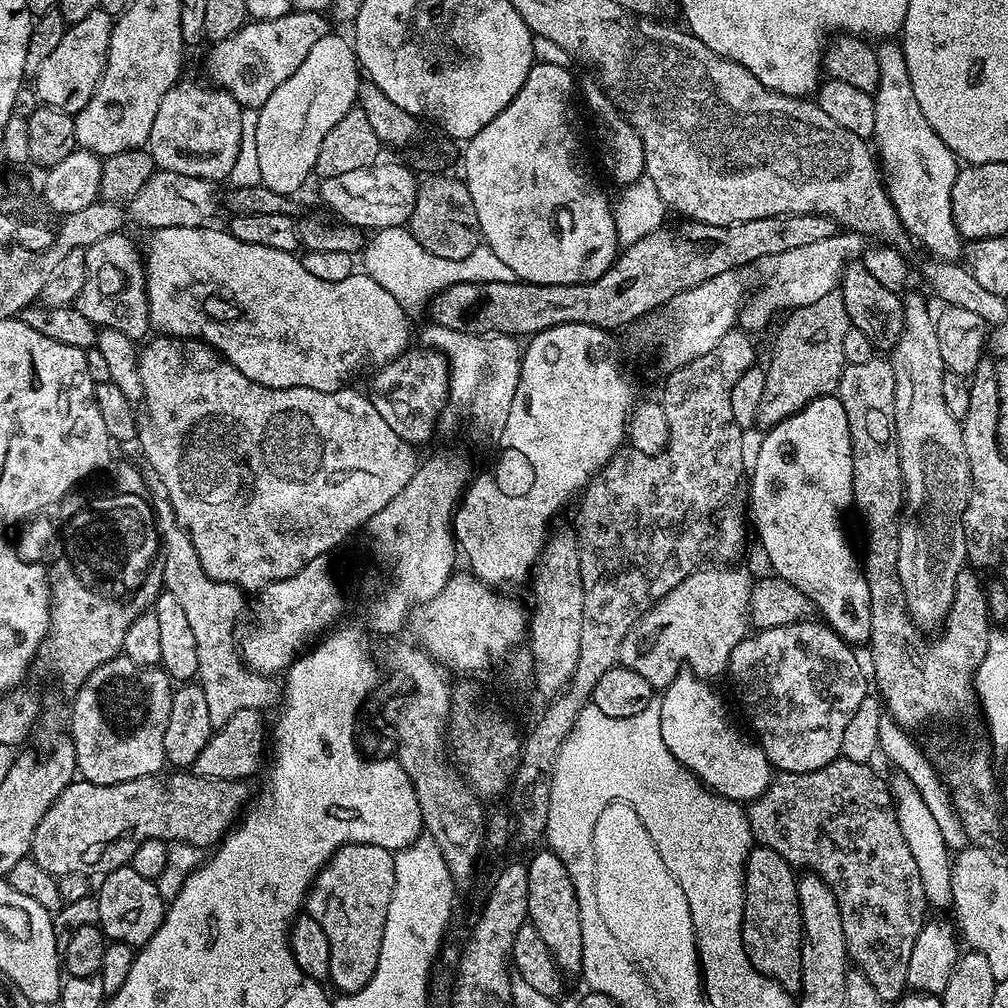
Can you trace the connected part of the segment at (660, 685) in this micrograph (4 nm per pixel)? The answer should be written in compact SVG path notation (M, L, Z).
M720 566L724 568L704 568L692 572L686 577L678 586L674 586L674 590L670 594L662 597L650 611L645 612L641 616L640 621L637 622L629 632L624 635L620 643L620 654L618 657L619 663L625 668L633 668L638 674L642 674L642 678L646 678L646 682L652 684L653 689L663 690L668 687L668 683L676 676L681 675L687 670L691 675L701 678L713 678L712 676L724 676L730 654L734 650L734 646L738 646L738 642L742 642L745 636L750 632L750 617L748 615L748 598L752 585L754 583L753 577L748 577L742 569L736 568L740 566Z

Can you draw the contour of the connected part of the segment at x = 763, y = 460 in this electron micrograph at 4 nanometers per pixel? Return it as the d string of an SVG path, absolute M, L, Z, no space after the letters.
M839 395L823 396L817 400L812 400L802 410L798 410L790 418L778 422L772 428L763 433L764 441L760 444L760 449L756 452L756 465L752 468L752 490L748 496L752 501L748 508L752 511L750 516L750 528L756 531L756 536L760 539L760 544L764 547L764 552L768 555L768 564L773 573L782 577L790 586L794 586L805 596L809 605L814 606L821 612L823 623L853 646L867 645L871 638L870 628L870 604L865 578L861 572L861 565L858 563L858 556L852 553L852 544L848 541L848 532L844 529L844 511L853 507L852 483L854 482L854 462L852 461L852 447L850 446L850 426L846 422L846 410L842 410L842 402Z

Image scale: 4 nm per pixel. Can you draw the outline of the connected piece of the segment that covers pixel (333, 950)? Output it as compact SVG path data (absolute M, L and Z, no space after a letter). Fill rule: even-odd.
M344 844L313 879L306 912L322 926L330 942L328 980L337 993L360 992L370 982L378 966L386 914L395 889L396 858L383 844Z

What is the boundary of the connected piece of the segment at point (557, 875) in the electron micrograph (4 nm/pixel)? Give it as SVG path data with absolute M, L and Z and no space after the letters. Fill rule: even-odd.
M543 850L528 865L528 920L538 930L538 938L546 942L561 973L580 972L582 966L582 927L574 882L562 862L551 850Z

